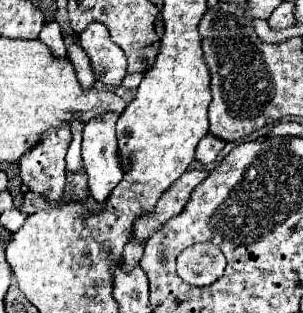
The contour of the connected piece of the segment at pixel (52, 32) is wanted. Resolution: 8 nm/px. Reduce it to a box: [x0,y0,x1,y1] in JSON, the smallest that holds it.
[40,20,66,56]

